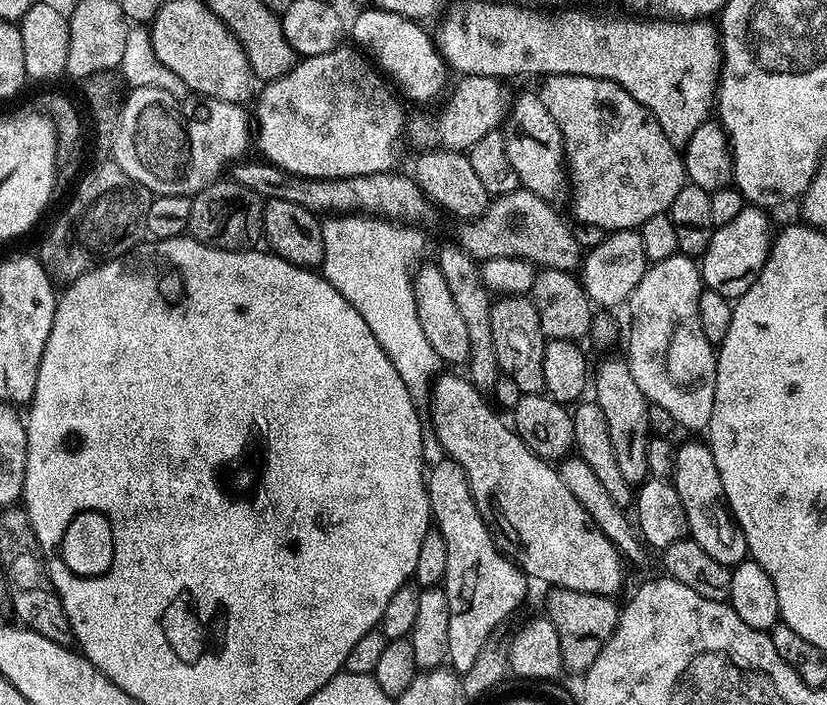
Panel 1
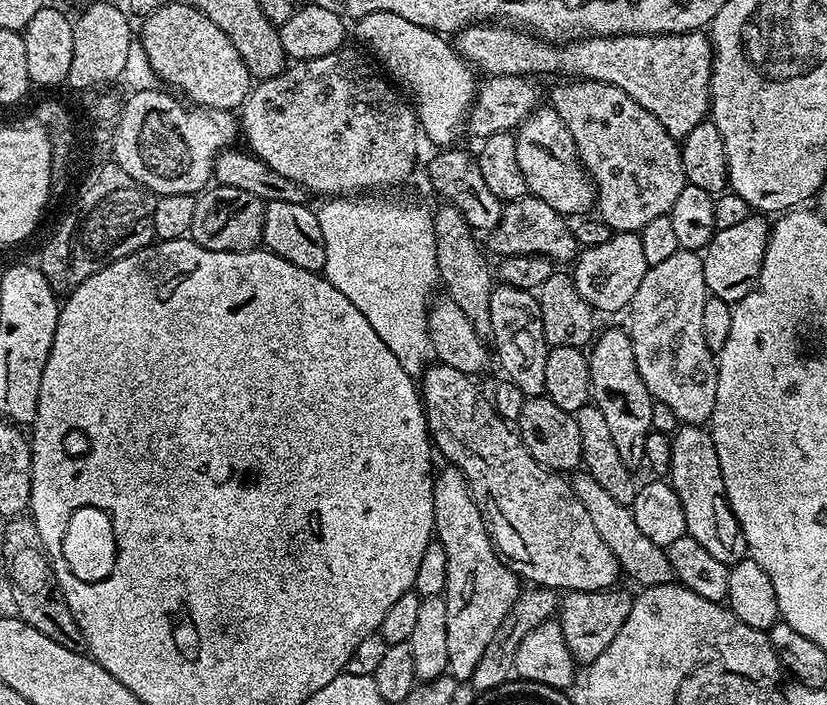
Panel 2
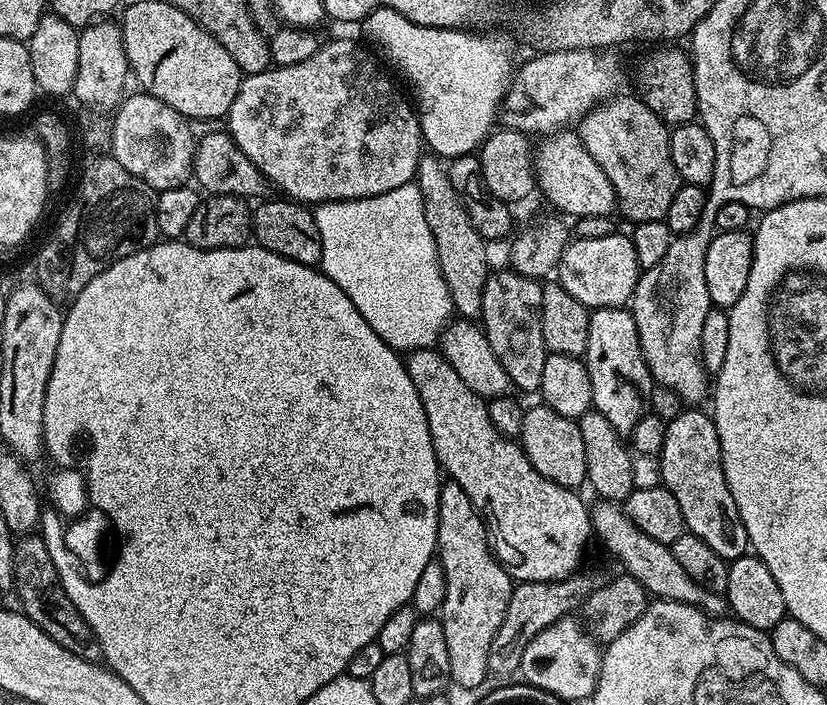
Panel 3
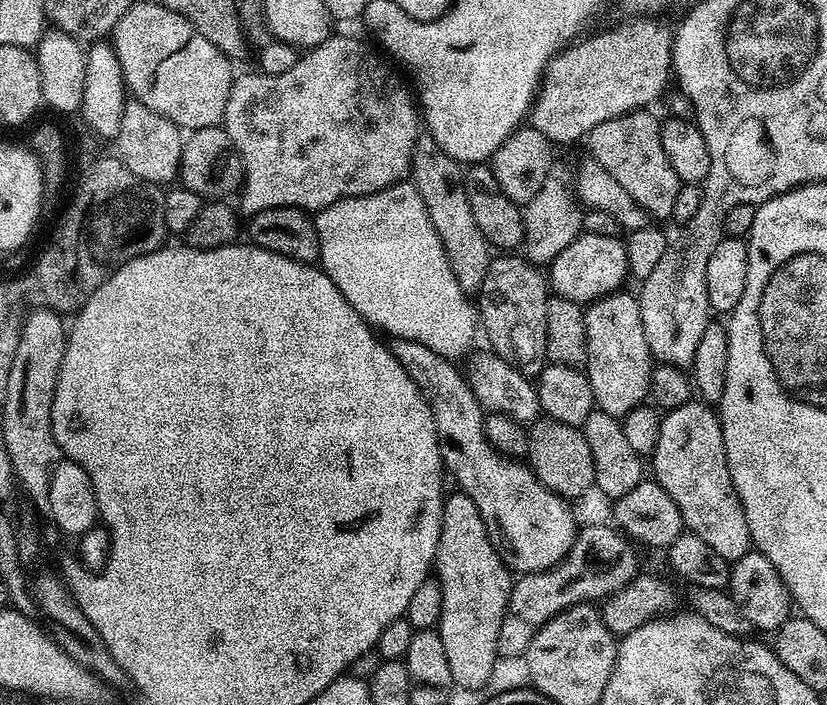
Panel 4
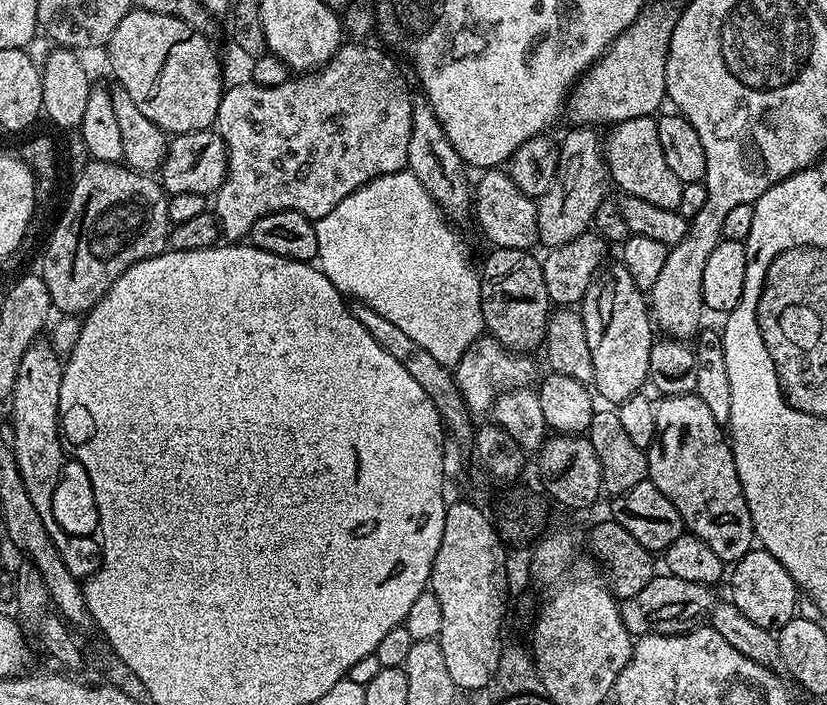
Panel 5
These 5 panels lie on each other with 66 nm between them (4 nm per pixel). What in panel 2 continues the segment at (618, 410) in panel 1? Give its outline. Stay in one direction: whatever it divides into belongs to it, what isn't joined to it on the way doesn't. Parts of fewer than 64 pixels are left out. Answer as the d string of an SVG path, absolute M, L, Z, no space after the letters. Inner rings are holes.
M620 327L608 328L602 332L595 337L588 352L592 383L591 403L596 404L598 410L602 410L610 435L614 438L614 446L618 446L622 462L629 469L636 470L639 464L645 463L644 447L648 433L652 431L650 410L654 401L648 392L648 387L638 374L638 366L634 362L634 346L627 331Z

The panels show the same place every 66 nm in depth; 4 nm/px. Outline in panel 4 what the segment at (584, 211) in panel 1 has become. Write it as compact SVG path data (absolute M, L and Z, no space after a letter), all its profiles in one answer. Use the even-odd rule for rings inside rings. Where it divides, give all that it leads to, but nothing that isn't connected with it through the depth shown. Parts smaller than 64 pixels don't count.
M641 110L627 112L618 118L610 118L602 122L602 126L594 126L586 137L586 145L591 159L597 160L615 178L618 186L648 211L649 217L671 217L674 202L678 199L678 190L682 187L678 174L670 167L666 158L666 150L662 150L661 121L651 116L651 111Z

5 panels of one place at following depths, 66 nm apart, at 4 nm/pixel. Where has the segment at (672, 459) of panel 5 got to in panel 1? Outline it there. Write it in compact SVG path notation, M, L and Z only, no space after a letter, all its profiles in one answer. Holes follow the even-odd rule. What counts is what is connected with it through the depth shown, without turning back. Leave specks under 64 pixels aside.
M681 443L677 447L671 481L676 485L678 498L682 498L682 510L686 514L691 539L696 540L702 550L706 550L710 558L729 566L749 559L748 543L740 525L732 517L732 511L728 509L728 500L722 490L722 478L718 474L718 466L714 466L714 454L708 449L707 443Z

